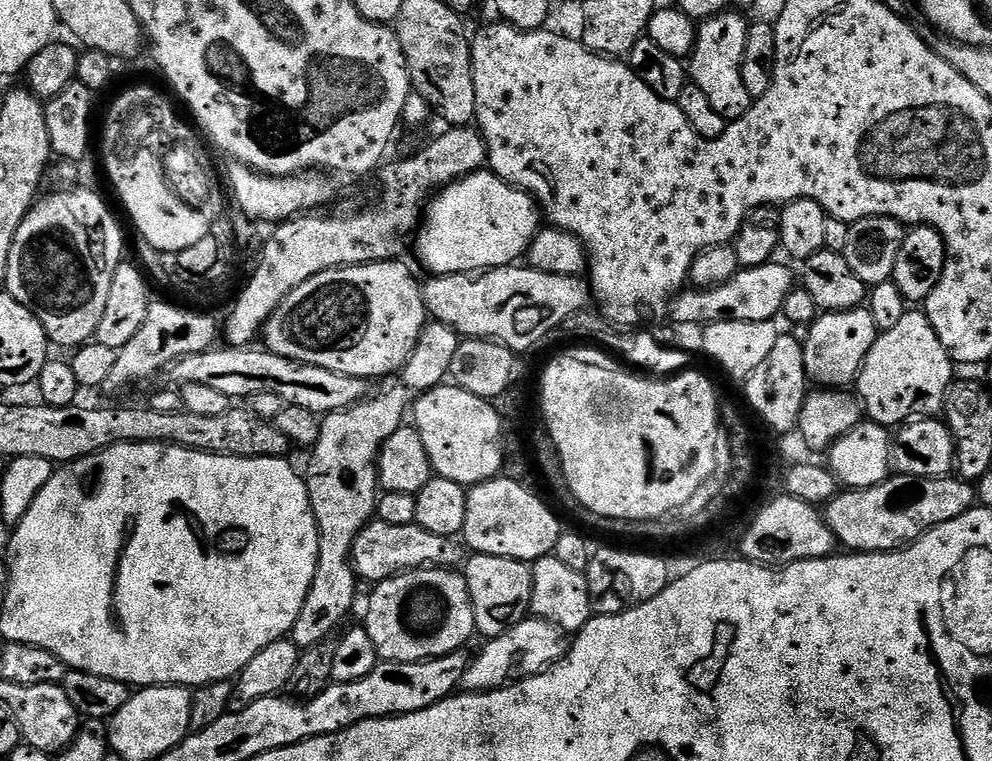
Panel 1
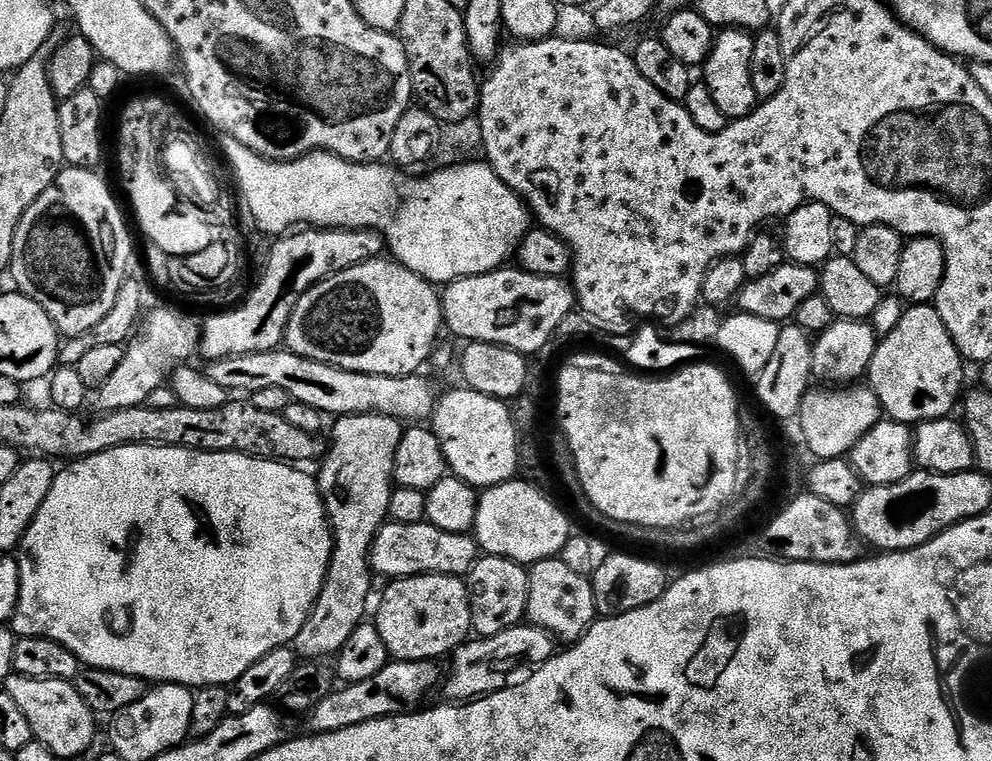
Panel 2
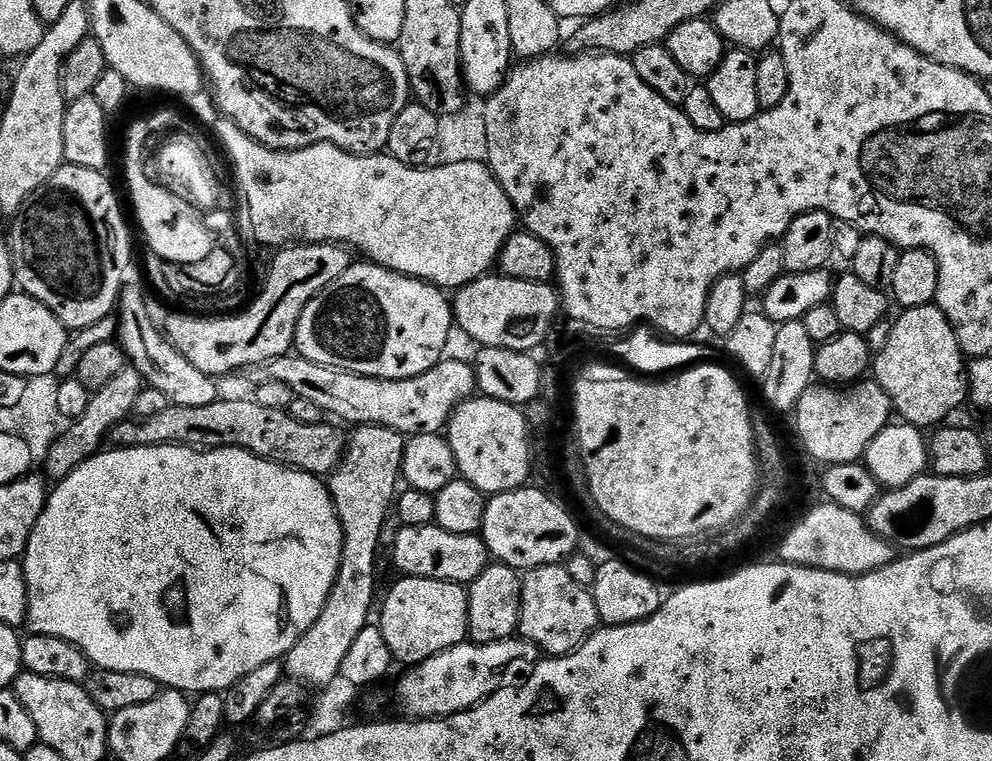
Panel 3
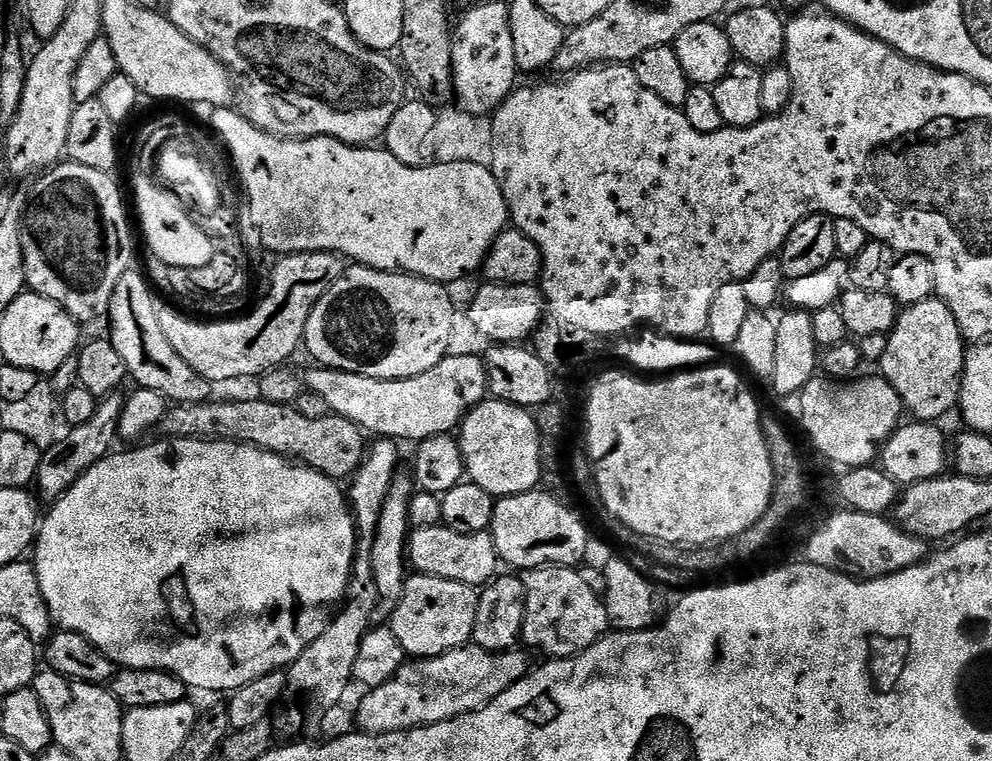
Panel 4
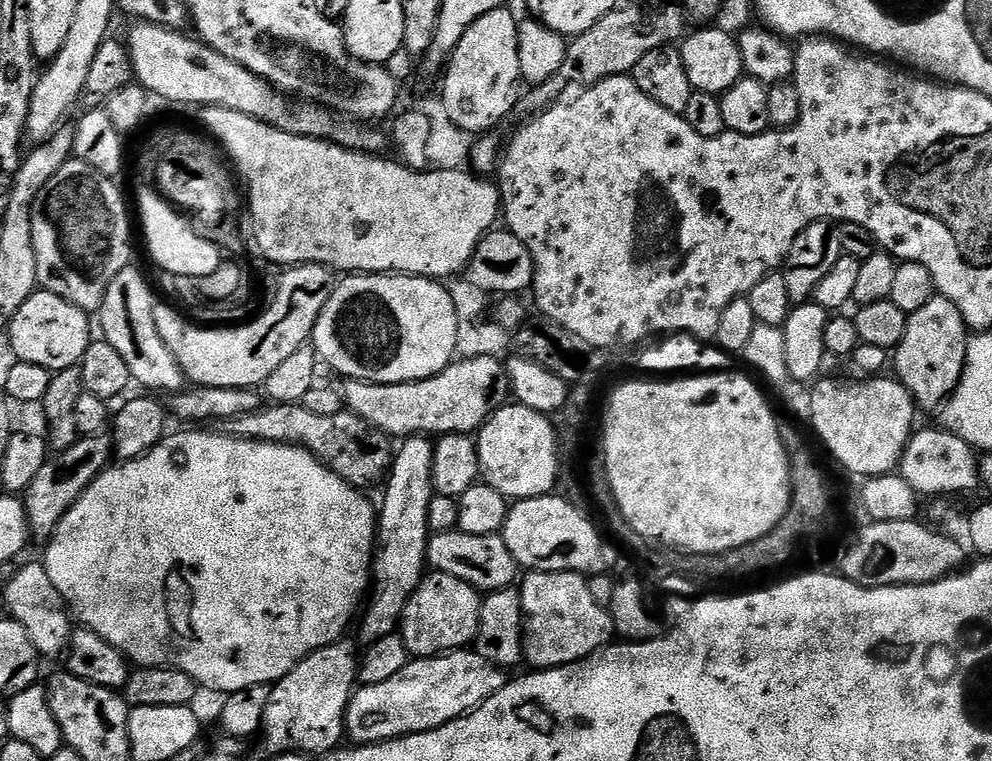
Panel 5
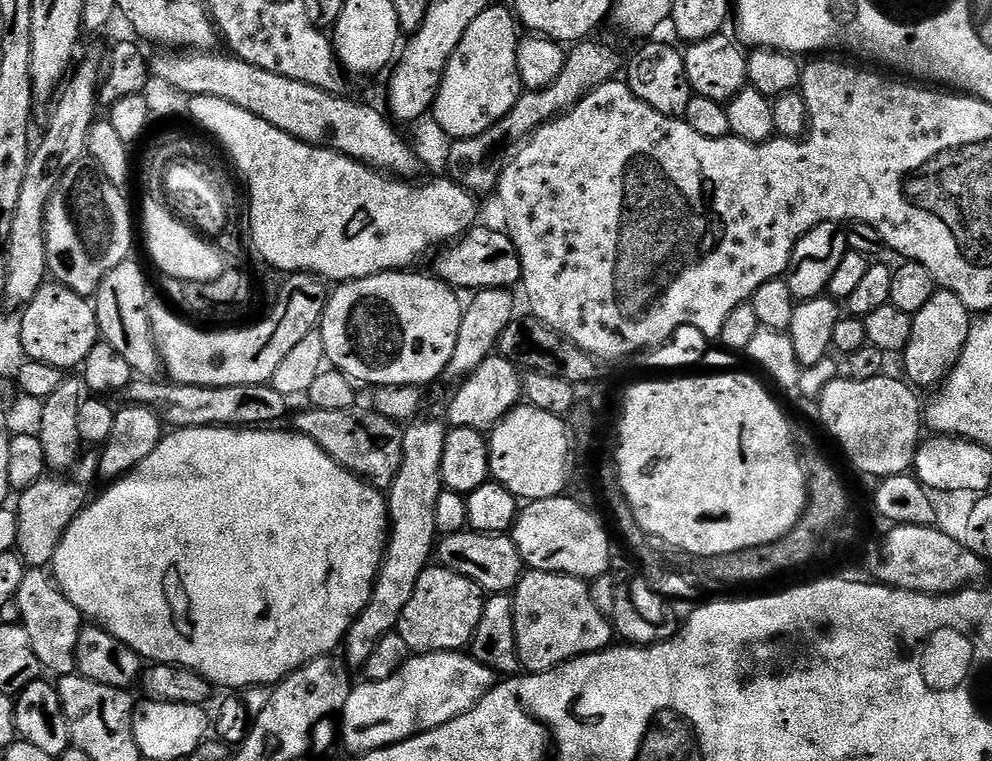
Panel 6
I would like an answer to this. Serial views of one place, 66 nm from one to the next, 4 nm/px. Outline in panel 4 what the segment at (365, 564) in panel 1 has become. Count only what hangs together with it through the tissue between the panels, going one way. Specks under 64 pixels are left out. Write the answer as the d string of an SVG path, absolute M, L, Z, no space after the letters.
M441 523L429 528L417 528L411 533L408 559L411 567L419 575L450 578L454 582L468 584L474 589L491 584L502 568L502 561L494 546L491 531L458 534L458 530L450 530Z

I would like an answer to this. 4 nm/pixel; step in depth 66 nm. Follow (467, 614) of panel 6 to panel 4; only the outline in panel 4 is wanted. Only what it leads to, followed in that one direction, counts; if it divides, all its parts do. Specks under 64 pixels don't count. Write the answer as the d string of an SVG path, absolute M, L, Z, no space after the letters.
M412 574L404 582L404 593L392 612L390 627L409 657L440 656L455 648L463 648L471 641L479 601L477 589L468 584L450 578Z

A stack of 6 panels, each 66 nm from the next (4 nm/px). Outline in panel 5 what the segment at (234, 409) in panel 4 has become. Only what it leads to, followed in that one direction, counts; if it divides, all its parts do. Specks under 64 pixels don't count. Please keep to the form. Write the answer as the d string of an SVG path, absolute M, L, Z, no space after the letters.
M269 403L257 412L227 421L226 432L242 440L265 440L271 444L294 444L297 448L306 448L347 484L361 490L368 490L371 484L379 485L392 467L394 444L388 433L347 410L338 414L310 414L303 403Z

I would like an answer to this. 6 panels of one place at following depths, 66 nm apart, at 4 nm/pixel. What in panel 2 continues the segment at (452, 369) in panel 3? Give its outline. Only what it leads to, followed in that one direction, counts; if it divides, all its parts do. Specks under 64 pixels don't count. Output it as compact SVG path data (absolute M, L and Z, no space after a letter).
M277 350L275 352L255 352L254 354L246 354L245 356L228 356L225 360L214 360L207 365L206 368L210 382L218 382L218 386L227 388L229 393L232 394L251 394L258 390L266 390L266 386L275 386L278 390L286 390L289 401L297 400L298 402L306 402L306 406L314 406L314 410L322 410L328 413L329 417L339 418L341 416L353 416L354 414L370 414L371 412L377 412L383 416L392 416L396 420L401 422L424 422L432 415L432 410L436 406L438 399L438 391L428 380L423 380L423 375L417 374L414 376L379 376L378 374L362 374L361 372L351 372L350 370L342 370L341 368L335 368L329 364L323 364L317 360L311 360L310 358L302 358L298 354L289 352L287 350Z

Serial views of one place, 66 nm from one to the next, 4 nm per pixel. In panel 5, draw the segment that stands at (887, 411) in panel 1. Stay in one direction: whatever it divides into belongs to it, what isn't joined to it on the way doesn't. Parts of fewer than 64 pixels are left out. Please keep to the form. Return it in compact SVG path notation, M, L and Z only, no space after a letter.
M942 295L933 296L922 310L909 315L906 334L902 334L902 342L894 350L894 376L921 409L939 409L952 395L964 369L969 339L970 329L958 306Z

